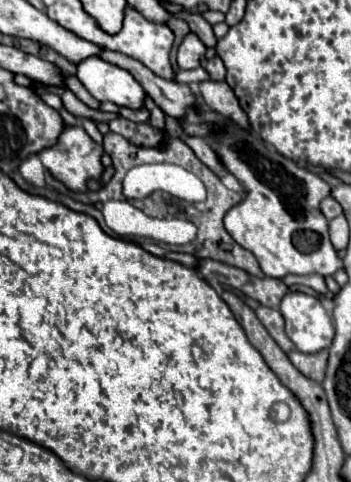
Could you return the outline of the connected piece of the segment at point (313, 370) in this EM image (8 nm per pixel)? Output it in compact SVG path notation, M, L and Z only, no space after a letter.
M292 349L288 353L288 359L292 361L292 365L306 377L322 383L324 379L324 371L326 371L326 361L328 361L328 351L322 349L318 353L302 353Z

